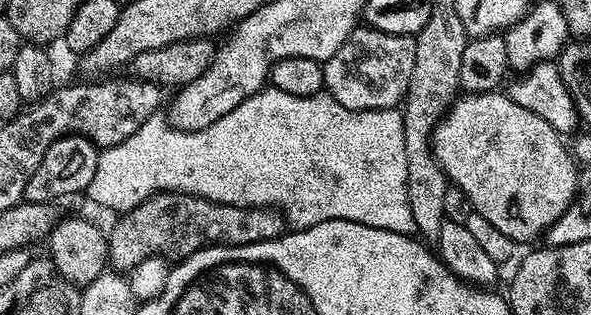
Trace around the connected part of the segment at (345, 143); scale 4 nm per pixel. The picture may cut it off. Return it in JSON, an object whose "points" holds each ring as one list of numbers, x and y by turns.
{"points":[[269,85,244,99,235,109,219,117,219,121,198,131,180,131,165,117,149,119,143,125,139,125,139,129,135,129,135,133,131,133,127,141,119,141,119,145,106,147,98,154,95,177,91,177,87,198,101,207,106,207,109,211,124,213,135,209,135,205,139,205,144,199,159,191,179,191,186,195,198,195,216,203,240,207,276,207,284,215,286,224,293,229,310,227,332,219,342,219,343,221,355,221,359,225,371,225,375,229,387,229,400,235,413,235,417,230,415,217,411,217,411,201,407,201,407,153,403,141,401,111,392,107,378,111,352,111,339,105,339,101,335,101,328,93,295,97,291,93,283,93,277,87]]}

